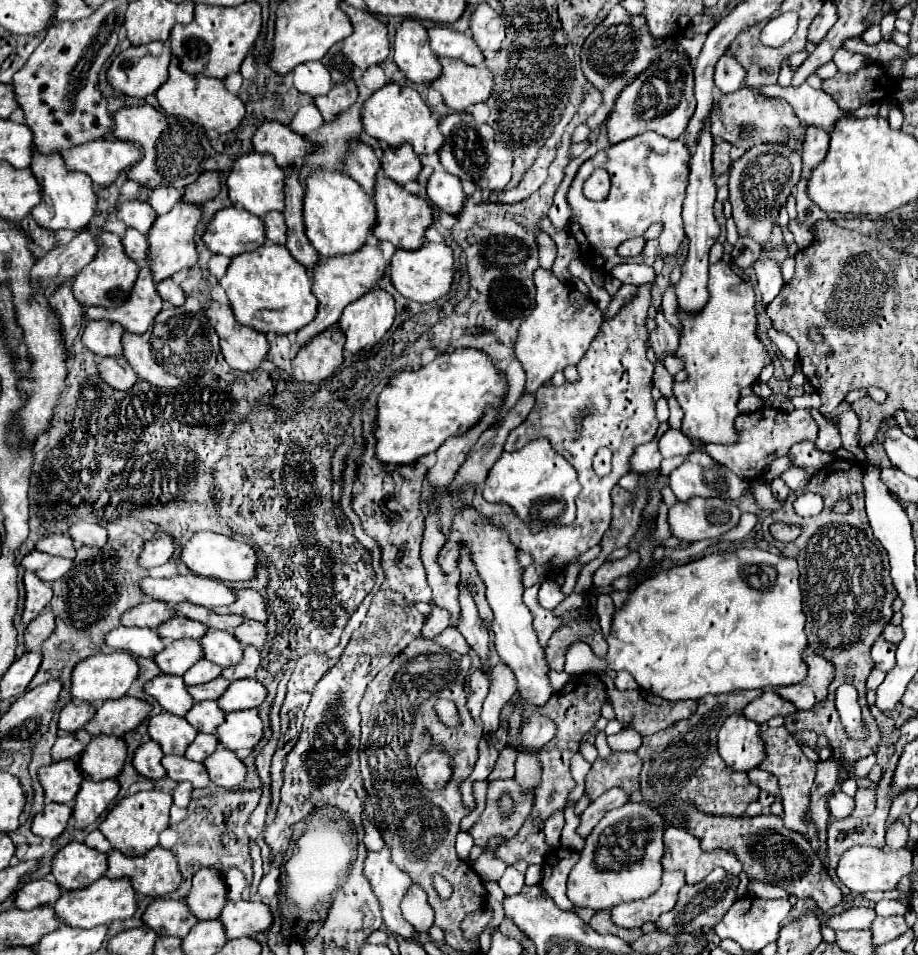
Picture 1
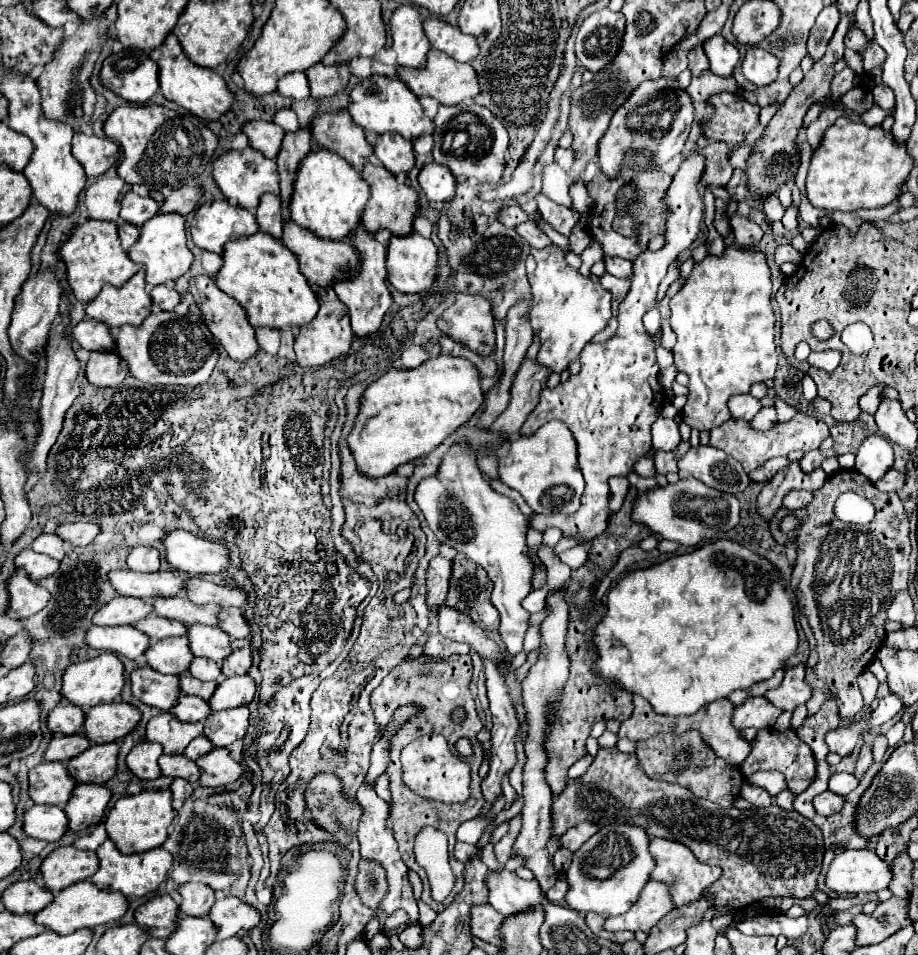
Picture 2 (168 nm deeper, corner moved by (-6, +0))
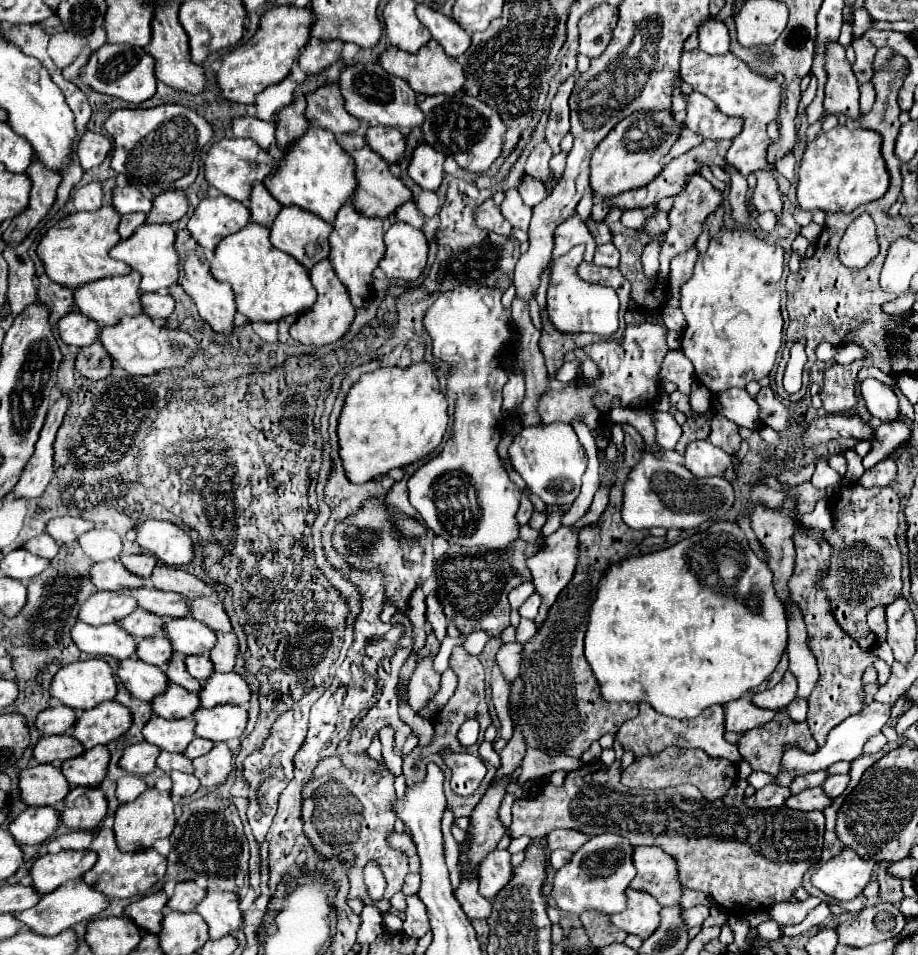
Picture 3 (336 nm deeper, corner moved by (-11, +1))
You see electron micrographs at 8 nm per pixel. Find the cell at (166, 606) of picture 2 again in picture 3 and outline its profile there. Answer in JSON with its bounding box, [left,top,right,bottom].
[124,587,190,619]

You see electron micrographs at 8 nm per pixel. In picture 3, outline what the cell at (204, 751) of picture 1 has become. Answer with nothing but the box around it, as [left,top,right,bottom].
[184,737,214,759]

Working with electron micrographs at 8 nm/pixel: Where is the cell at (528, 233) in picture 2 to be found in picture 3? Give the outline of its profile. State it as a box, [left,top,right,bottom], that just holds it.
[502,189,532,231]

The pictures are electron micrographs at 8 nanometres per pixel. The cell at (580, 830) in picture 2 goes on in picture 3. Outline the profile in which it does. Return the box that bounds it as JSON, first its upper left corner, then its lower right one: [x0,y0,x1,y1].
[548,829,590,851]

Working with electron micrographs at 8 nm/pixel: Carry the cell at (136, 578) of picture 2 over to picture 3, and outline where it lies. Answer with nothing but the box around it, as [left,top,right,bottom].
[90,561,144,591]

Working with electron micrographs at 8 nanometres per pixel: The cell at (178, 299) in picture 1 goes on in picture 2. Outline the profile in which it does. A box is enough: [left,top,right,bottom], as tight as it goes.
[151,286,179,312]

